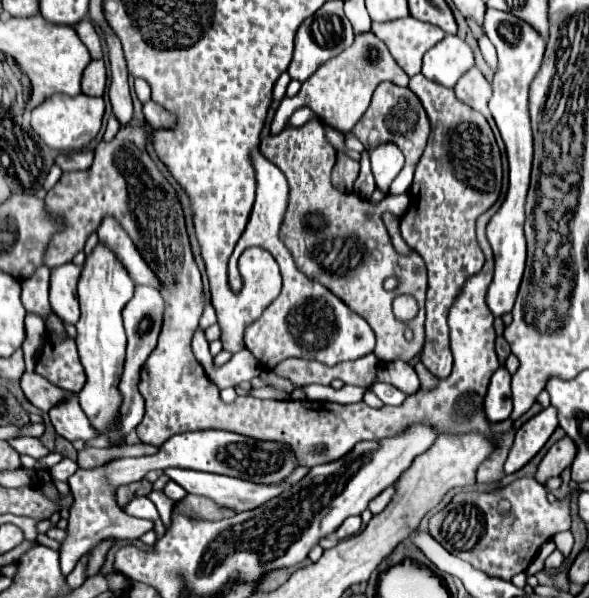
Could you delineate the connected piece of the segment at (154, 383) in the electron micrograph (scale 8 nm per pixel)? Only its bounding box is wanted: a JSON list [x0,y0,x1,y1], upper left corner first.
[44,126,500,468]

